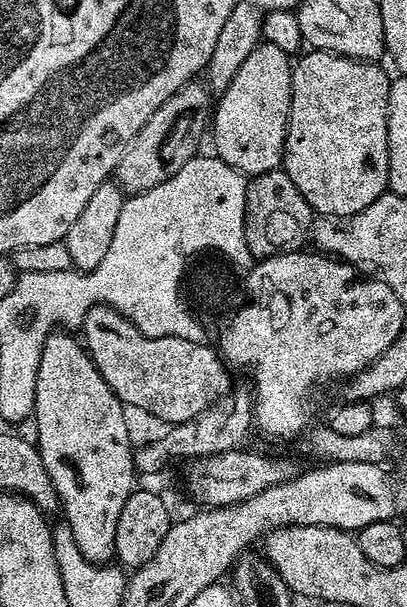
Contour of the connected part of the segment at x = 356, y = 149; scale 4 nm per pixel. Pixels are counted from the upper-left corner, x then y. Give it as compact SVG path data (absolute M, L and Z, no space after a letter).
M325 49L306 53L292 67L292 102L282 168L317 214L354 215L370 207L388 188L390 77L370 61L341 57Z

